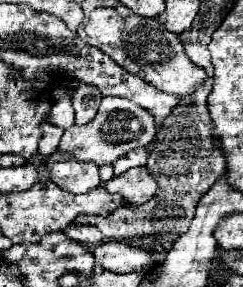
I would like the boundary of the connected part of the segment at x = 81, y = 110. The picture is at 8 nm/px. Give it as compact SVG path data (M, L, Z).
M65 82L63 86L71 86L71 90L75 90L75 94L71 94L71 102L75 108L75 124L83 126L91 122L101 102L99 90L95 90L95 86L85 82Z

